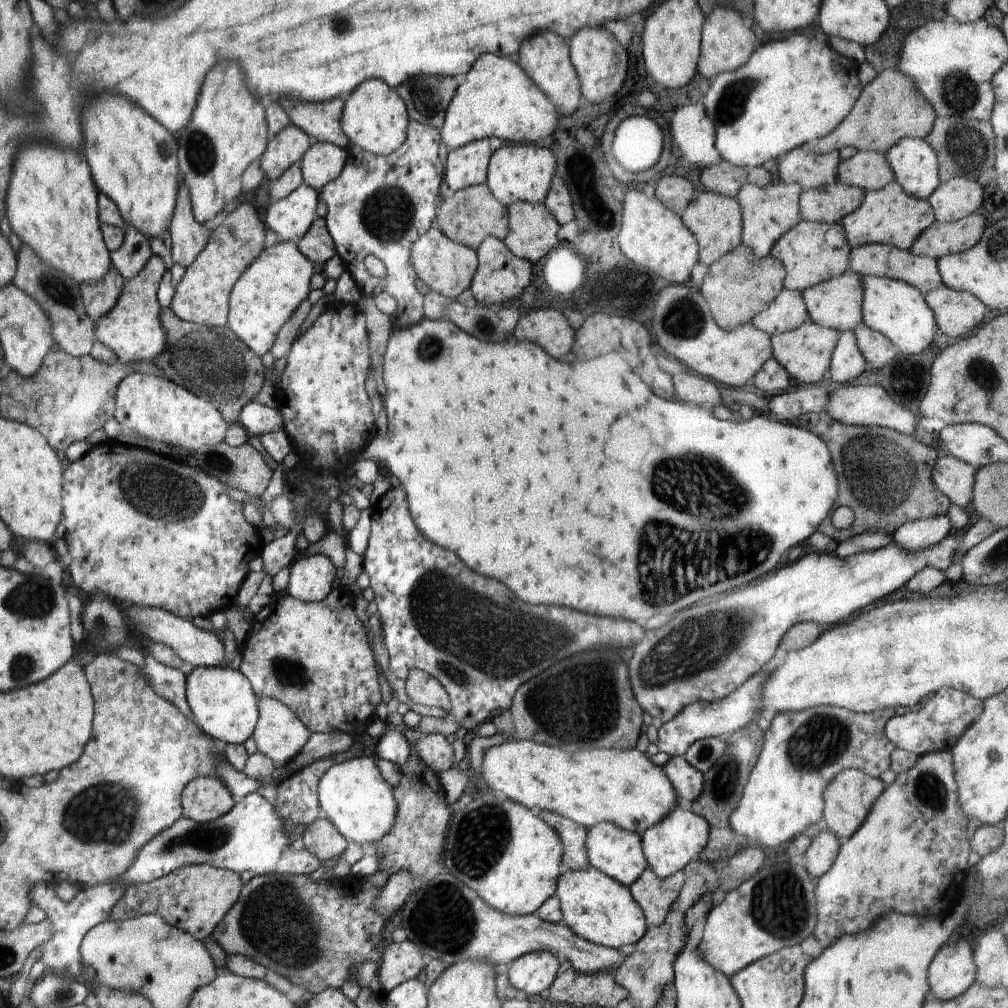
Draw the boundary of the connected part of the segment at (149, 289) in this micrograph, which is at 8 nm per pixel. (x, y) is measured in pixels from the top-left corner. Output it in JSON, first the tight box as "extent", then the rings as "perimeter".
{"extent":[95,254,166,362],"perimeter":[[[153,254],[134,278],[126,280],[115,308],[96,323],[95,340],[100,340],[104,346],[113,350],[120,362],[152,361],[166,348],[166,332],[160,324],[159,315],[162,307],[156,298],[165,272],[162,258]]]}

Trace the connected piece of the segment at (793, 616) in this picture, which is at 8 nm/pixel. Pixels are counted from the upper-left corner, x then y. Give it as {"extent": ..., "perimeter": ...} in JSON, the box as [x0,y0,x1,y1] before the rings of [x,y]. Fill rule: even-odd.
{"extent":[628,530,964,723],"perimeter":[[[964,530],[951,532],[946,538],[940,540],[938,544],[934,544],[934,546],[930,546],[930,548],[924,548],[924,550],[920,550],[920,552],[914,552],[914,554],[910,554],[910,552],[898,548],[896,542],[893,541],[888,546],[884,546],[884,548],[860,552],[860,554],[852,554],[852,556],[848,556],[848,558],[838,558],[838,556],[826,552],[805,552],[806,556],[803,554],[802,558],[799,558],[794,564],[784,566],[779,570],[776,569],[776,572],[774,572],[772,576],[760,580],[756,586],[750,584],[750,586],[742,588],[740,592],[736,590],[736,592],[732,592],[732,594],[726,594],[726,596],[722,596],[722,598],[716,598],[716,600],[710,602],[710,604],[694,604],[694,606],[686,608],[686,610],[680,610],[664,628],[654,630],[654,632],[652,632],[652,630],[646,630],[642,642],[640,642],[638,646],[634,646],[634,652],[630,654],[632,660],[630,660],[630,664],[628,664],[628,680],[630,680],[632,692],[634,692],[634,700],[640,704],[640,708],[642,708],[643,712],[650,714],[652,718],[660,718],[663,723],[672,720],[676,714],[694,702],[714,702],[722,700],[722,698],[732,694],[736,688],[742,686],[748,678],[770,666],[770,660],[772,660],[772,657],[776,654],[776,648],[778,648],[782,637],[791,626],[796,626],[799,622],[814,622],[814,624],[818,624],[818,626],[827,629],[834,626],[836,622],[848,622],[848,620],[852,620],[852,616],[860,614],[862,608],[864,608],[868,602],[872,604],[872,602],[876,602],[876,600],[880,600],[880,598],[884,598],[898,589],[906,588],[908,580],[914,578],[920,570],[924,570],[924,568],[930,566],[930,568],[936,568],[936,570],[945,573],[948,567],[956,562],[956,560],[954,560],[954,550],[960,546],[962,536],[964,536]],[[718,614],[724,614],[724,622],[716,618]]]}

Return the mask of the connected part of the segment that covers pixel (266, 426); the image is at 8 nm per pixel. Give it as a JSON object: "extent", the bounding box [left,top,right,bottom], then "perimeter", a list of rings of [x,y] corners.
{"extent":[239,400,283,437],"perimeter":[[[257,400],[248,402],[241,410],[239,424],[248,434],[260,437],[262,434],[283,430],[283,416],[274,407],[268,407]]]}

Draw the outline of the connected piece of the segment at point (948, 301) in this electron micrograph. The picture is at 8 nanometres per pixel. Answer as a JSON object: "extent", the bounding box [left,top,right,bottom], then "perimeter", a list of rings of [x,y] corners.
{"extent":[925,283,988,338],"perimeter":[[[944,283],[928,292],[925,299],[934,312],[937,328],[952,338],[974,330],[988,310],[974,294],[948,288]]]}

